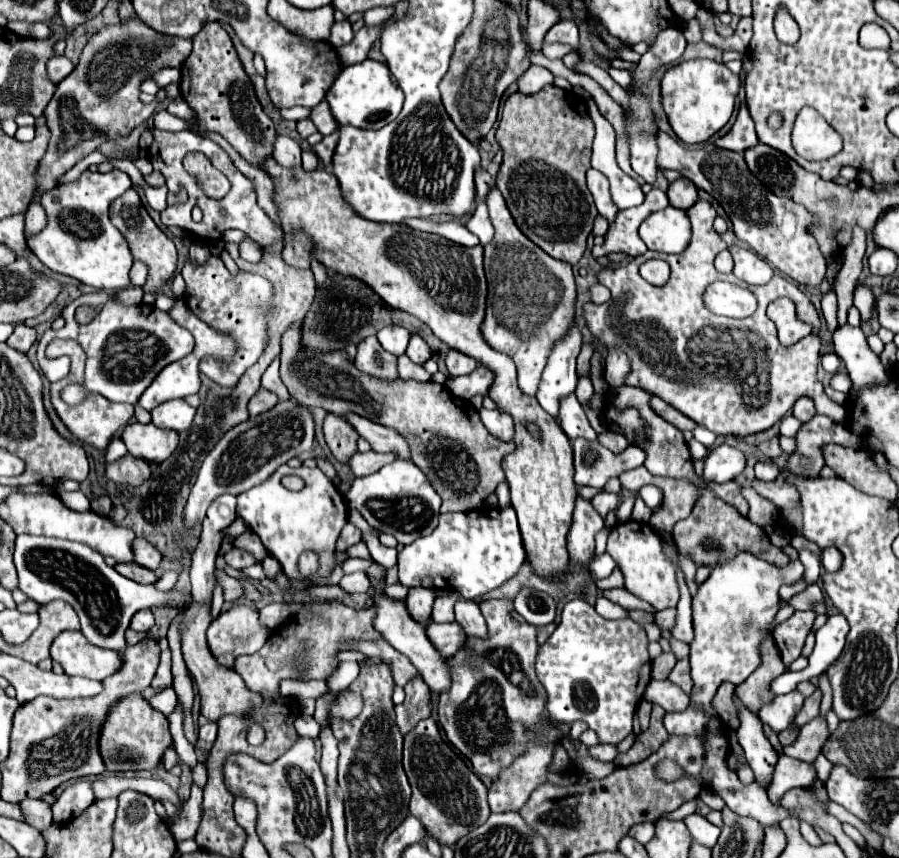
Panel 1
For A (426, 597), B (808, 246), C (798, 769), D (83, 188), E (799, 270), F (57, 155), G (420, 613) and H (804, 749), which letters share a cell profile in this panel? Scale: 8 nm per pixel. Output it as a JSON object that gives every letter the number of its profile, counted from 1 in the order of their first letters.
{"A":1,"B":2,"C":3,"D":4,"E":2,"F":5,"G":1,"H":6}

